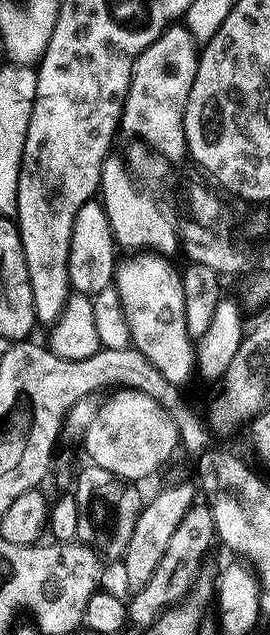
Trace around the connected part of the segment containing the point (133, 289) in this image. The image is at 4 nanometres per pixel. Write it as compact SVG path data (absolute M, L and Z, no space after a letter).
M143 250L138 254L140 256L127 256L124 260L122 257L118 261L113 286L119 292L121 306L129 322L133 347L143 354L159 372L173 370L173 360L189 360L189 356L195 356L195 354L189 354L190 348L193 347L193 339L187 332L183 277L180 269L175 269L171 265L172 261L168 257L150 250Z

